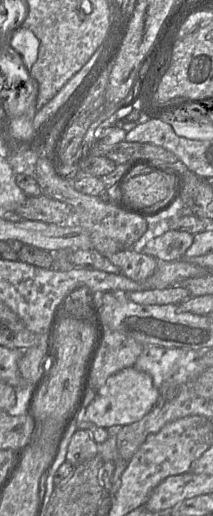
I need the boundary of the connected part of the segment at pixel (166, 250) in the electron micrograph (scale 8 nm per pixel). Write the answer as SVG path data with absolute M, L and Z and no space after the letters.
M169 230L147 241L142 252L153 256L159 262L182 260L186 250L192 245L193 238L191 233Z

